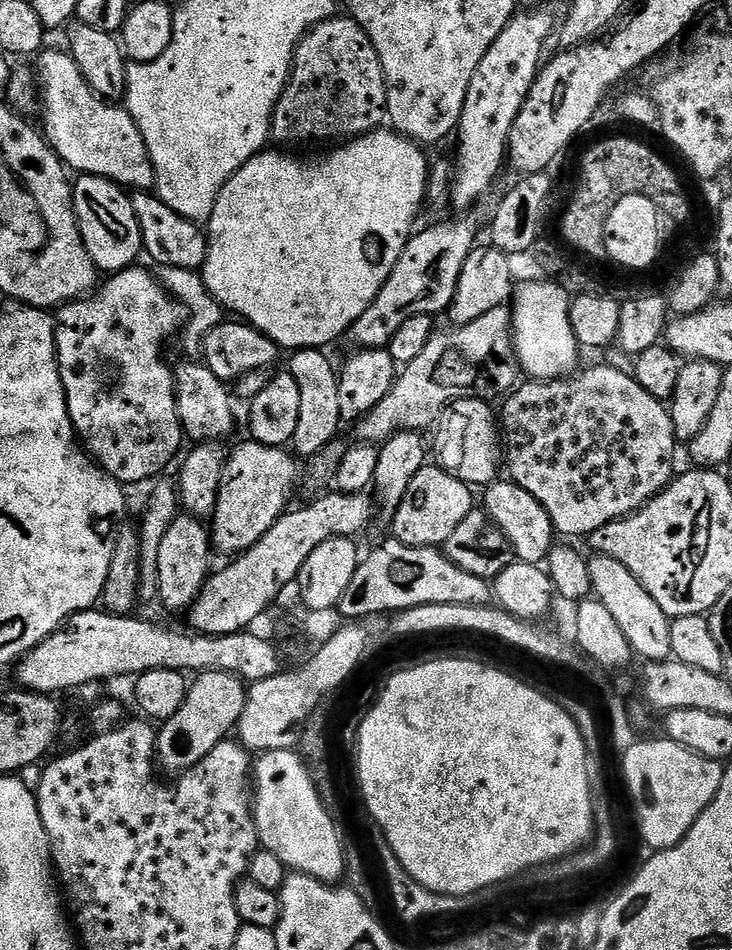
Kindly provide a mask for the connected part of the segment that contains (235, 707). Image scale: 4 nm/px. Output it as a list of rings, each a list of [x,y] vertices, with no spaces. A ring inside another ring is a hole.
[[[201,672],[191,681],[188,697],[182,706],[182,710],[178,710],[178,714],[174,714],[174,718],[163,721],[159,725],[156,734],[156,759],[159,767],[164,768],[173,774],[179,774],[190,770],[198,762],[202,762],[202,758],[206,758],[206,754],[210,754],[210,750],[214,750],[214,746],[218,746],[223,740],[229,739],[237,731],[240,719],[242,718],[242,710],[246,710],[246,702],[248,701],[248,688],[245,681],[233,672]]]

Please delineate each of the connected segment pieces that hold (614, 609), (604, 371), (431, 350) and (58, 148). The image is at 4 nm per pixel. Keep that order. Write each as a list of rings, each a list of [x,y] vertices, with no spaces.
[[[589,555],[588,565],[595,599],[600,600],[602,606],[606,606],[606,610],[610,610],[610,615],[617,620],[622,634],[626,634],[633,653],[639,659],[641,656],[641,661],[644,662],[669,659],[672,656],[670,646],[672,620],[662,610],[662,606],[658,606],[658,602],[654,602],[654,598],[646,594],[646,586],[642,586],[642,582],[638,582],[638,578],[634,578],[634,574],[630,574],[630,570],[622,566],[622,562],[609,556]]]
[[[597,362],[593,368],[588,368],[585,372],[580,370],[559,380],[529,379],[524,383],[521,383],[503,401],[505,404],[502,410],[500,408],[500,426],[505,442],[506,470],[509,470],[508,474],[513,483],[522,486],[522,490],[526,490],[526,494],[534,494],[534,498],[538,498],[538,502],[546,510],[546,514],[550,514],[552,525],[561,537],[581,536],[581,538],[587,538],[592,535],[594,530],[602,530],[602,526],[615,520],[622,520],[643,508],[649,500],[653,500],[663,488],[667,488],[672,483],[674,479],[672,463],[676,460],[676,447],[678,447],[672,413],[666,407],[665,401],[654,398],[654,394],[646,394],[646,390],[642,390],[642,386],[638,386],[635,376],[627,376],[606,363]]]
[[[511,307],[495,308],[474,322],[449,329],[449,332],[437,331],[426,350],[414,362],[403,365],[390,394],[357,423],[360,424],[356,428],[357,441],[379,446],[396,432],[423,433],[458,399],[496,402],[517,387],[522,373],[516,359],[516,341],[512,338]]]
[[[71,52],[39,53],[35,61],[35,75],[38,77],[38,104],[44,107],[44,128],[42,135],[48,145],[60,155],[60,159],[73,173],[85,176],[101,176],[113,180],[125,190],[148,190],[155,185],[156,175],[152,169],[152,159],[146,150],[146,142],[138,130],[128,109],[116,102],[109,102],[100,97],[82,78],[82,70],[78,70],[78,62],[74,62]]]

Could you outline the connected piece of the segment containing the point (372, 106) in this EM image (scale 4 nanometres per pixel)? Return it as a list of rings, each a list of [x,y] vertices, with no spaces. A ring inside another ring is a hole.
[[[340,19],[323,20],[310,29],[296,47],[296,56],[292,59],[292,76],[272,115],[271,139],[280,143],[277,145],[324,144],[327,140],[347,142],[365,136],[368,132],[375,132],[383,125],[380,123],[385,123],[388,91],[378,50],[374,50],[374,42],[370,42],[366,30],[362,30],[356,20]]]

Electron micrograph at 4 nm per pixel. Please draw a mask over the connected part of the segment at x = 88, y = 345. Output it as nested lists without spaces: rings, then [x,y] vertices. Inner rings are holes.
[[[140,267],[111,273],[105,284],[103,281],[91,294],[63,305],[54,316],[56,360],[60,364],[72,427],[92,459],[125,486],[159,477],[163,473],[160,471],[176,455],[181,455],[180,443],[186,440],[178,418],[174,368],[160,357],[164,343],[181,331],[186,313],[159,279]]]

